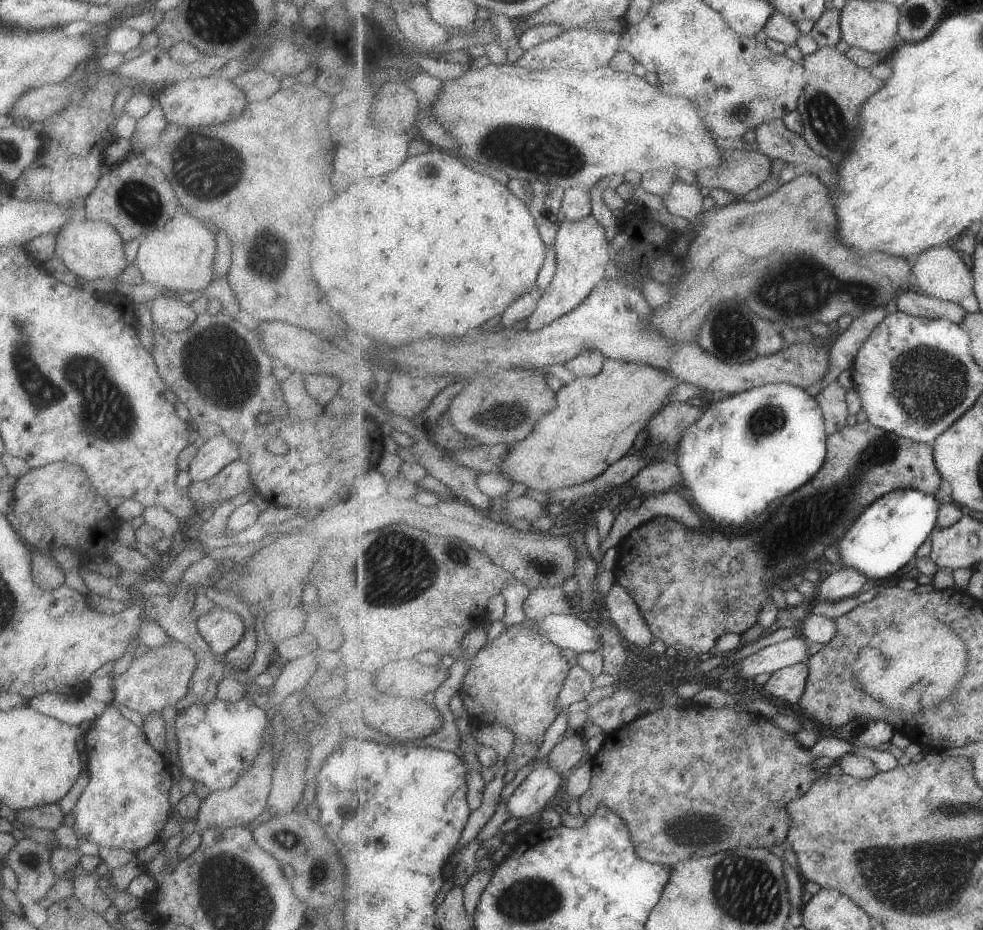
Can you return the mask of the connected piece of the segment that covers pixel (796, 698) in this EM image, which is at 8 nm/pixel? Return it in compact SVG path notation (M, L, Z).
M804 661L775 672L766 686L766 690L788 700L791 704L800 703L807 691L811 678L811 664Z

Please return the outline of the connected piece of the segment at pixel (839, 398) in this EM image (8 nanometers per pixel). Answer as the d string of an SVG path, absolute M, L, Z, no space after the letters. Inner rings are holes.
M834 381L816 396L823 406L830 436L843 431L848 426L848 418L850 418L848 391L840 382Z

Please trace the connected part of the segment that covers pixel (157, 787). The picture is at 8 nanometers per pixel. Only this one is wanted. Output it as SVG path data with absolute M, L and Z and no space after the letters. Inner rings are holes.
M106 707L104 714L90 724L84 736L89 782L73 809L74 825L79 833L98 846L124 848L135 853L156 842L170 816L170 766L150 745L142 728L112 707Z

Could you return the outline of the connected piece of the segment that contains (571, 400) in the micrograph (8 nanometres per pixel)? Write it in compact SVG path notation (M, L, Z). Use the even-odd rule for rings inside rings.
M609 358L599 375L576 378L557 392L559 407L540 419L536 430L526 440L511 446L502 473L508 474L514 482L521 482L539 492L576 487L596 480L632 450L640 432L648 428L655 415L668 405L670 394L680 382L670 372L650 364Z

